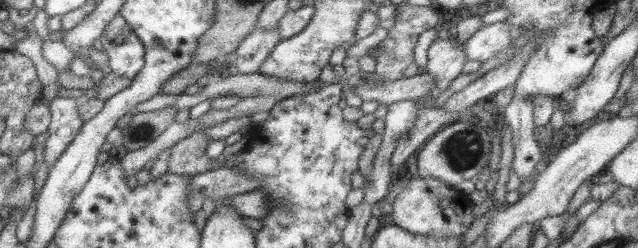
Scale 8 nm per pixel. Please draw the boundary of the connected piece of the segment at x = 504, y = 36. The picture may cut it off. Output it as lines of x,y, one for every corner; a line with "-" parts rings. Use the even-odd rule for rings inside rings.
505,20
481,25
463,45
465,59
484,62
501,53
512,41
509,27

